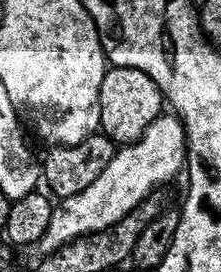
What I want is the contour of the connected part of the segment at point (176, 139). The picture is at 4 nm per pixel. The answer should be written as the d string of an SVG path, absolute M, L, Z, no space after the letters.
M173 113L159 115L142 136L134 143L119 146L115 150L112 161L108 163L104 173L88 185L88 189L80 189L80 193L72 193L72 197L58 199L52 209L52 221L48 221L48 229L44 237L40 237L37 250L43 256L50 255L66 243L85 235L108 229L116 225L136 205L140 205L156 190L165 188L178 174L183 174L188 163L188 144L186 128L181 119Z

